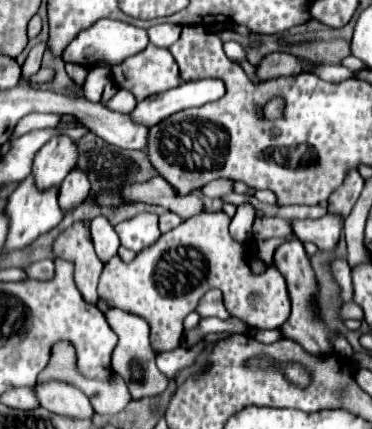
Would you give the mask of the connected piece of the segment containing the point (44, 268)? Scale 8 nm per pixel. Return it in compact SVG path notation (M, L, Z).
M50 258L46 260L40 260L40 262L34 262L30 264L26 270L26 276L28 278L36 278L36 280L48 280L54 276L54 262Z

